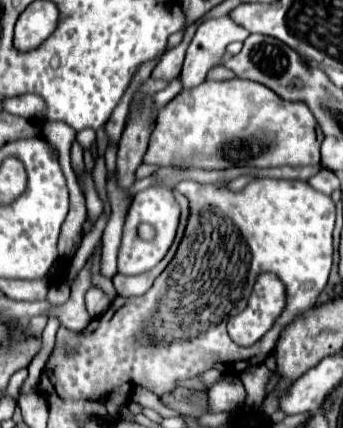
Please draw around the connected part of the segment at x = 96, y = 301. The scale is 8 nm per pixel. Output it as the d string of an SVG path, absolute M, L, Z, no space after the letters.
M95 288L95 290L89 290L87 296L85 296L85 304L87 304L87 310L89 310L89 316L96 317L105 313L109 308L109 300L103 298L103 294Z

